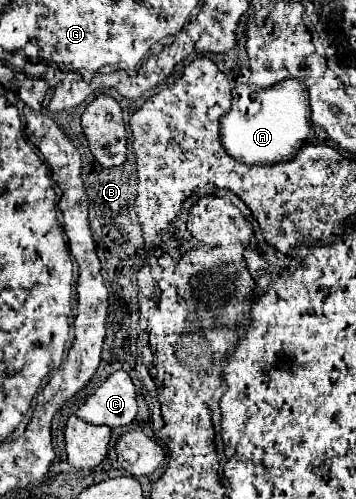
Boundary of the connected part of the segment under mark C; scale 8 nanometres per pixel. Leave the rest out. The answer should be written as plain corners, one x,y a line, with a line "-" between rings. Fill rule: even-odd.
120,370
110,374
74,414
88,424
124,428
132,424
136,412
138,412
136,388
128,372

